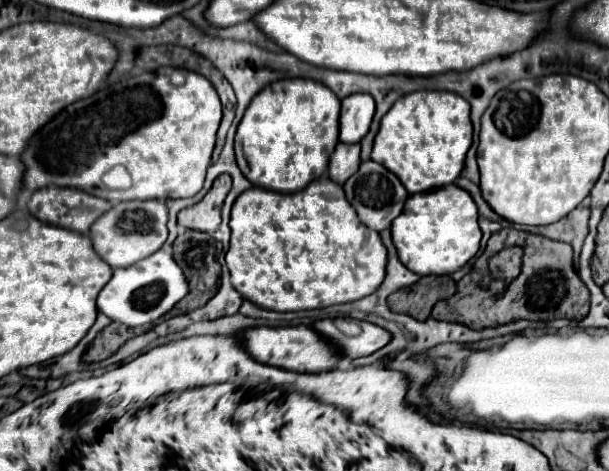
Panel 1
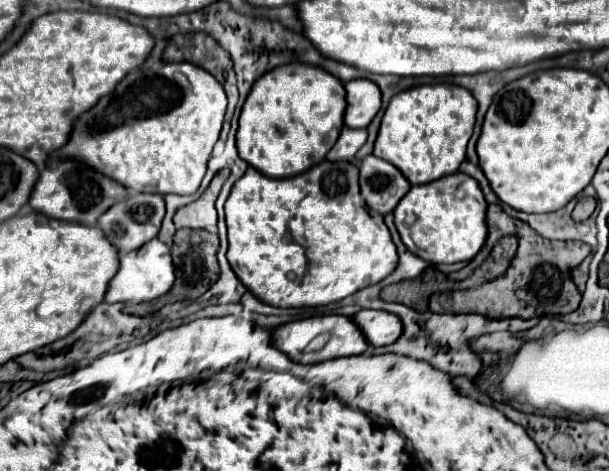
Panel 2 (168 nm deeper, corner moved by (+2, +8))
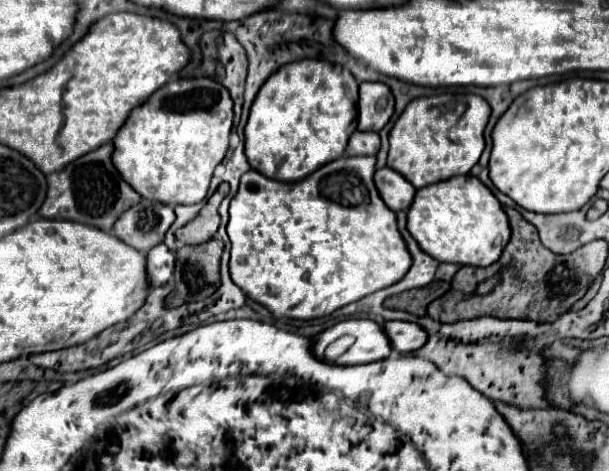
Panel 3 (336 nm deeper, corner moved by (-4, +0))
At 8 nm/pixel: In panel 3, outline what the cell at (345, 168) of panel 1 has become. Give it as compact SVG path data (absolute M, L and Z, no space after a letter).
M355 131L347 143L345 155L359 157L359 155L375 155L379 151L379 133L375 131Z

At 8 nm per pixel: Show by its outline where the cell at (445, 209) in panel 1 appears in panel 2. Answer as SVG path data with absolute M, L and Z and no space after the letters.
M453 173L445 179L413 185L395 209L395 227L411 253L429 263L471 261L487 241L485 213L487 201L479 183L465 173Z

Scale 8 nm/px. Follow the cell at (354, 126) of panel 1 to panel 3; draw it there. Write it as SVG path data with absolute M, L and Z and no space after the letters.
M383 83L359 85L359 131L381 131L395 109L393 93Z

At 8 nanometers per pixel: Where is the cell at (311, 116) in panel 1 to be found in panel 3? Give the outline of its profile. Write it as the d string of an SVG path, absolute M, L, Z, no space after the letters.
M297 61L285 65L259 89L245 125L245 157L249 165L275 181L301 181L315 169L343 155L351 133L357 129L357 81L339 65L325 61Z

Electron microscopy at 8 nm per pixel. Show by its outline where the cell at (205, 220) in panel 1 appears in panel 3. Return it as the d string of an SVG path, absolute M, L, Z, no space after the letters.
M221 183L219 189L213 193L213 197L205 203L205 207L197 213L195 219L191 219L187 225L183 225L177 231L177 239L185 245L199 245L209 241L217 229L219 229L219 205L223 197L229 193L229 183Z

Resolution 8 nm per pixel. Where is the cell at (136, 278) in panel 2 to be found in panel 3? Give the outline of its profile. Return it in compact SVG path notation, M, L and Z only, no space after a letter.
M155 245L147 253L147 289L153 291L157 283L167 283L175 269L175 255L167 249L167 245Z

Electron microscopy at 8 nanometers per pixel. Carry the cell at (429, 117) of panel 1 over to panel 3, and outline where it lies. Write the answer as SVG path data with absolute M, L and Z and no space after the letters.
M477 95L419 97L405 107L389 133L387 167L403 173L403 177L407 177L407 181L417 189L455 175L465 175L483 153L483 129L487 119L489 105Z

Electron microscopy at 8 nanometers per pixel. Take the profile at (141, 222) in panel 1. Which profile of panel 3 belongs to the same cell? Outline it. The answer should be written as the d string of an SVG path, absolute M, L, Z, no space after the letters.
M143 199L139 205L127 209L127 213L119 217L119 221L115 221L111 233L123 243L135 247L139 253L147 255L151 247L163 243L165 233L173 221L173 207Z

